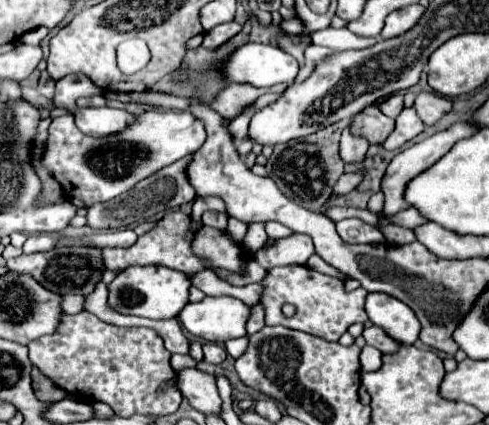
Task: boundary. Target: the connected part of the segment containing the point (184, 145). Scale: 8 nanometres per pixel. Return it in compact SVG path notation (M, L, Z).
M146 111L144 115L138 115L136 123L126 131L104 139L84 135L76 127L74 115L66 113L52 119L44 165L66 193L72 189L72 197L80 197L86 207L90 207L126 193L126 189L132 189L138 181L150 177L158 169L194 153L204 141L204 123L188 111Z

